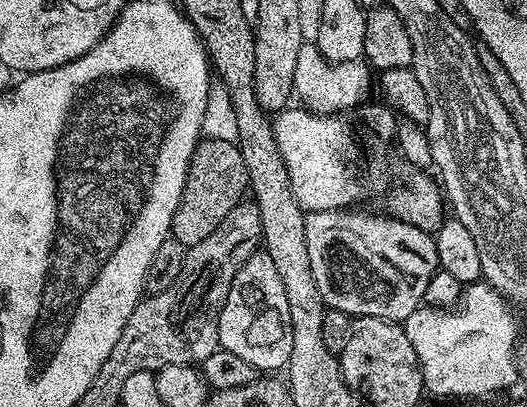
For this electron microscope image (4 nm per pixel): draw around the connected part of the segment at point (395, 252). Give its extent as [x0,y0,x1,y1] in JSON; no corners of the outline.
[305,208,439,324]

